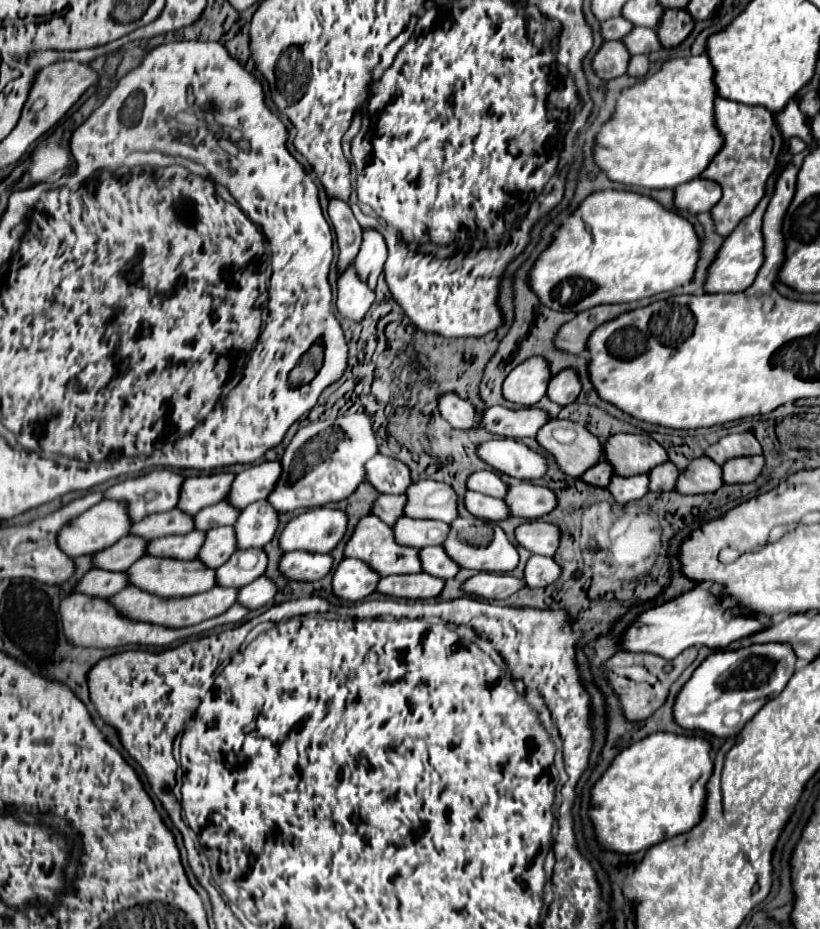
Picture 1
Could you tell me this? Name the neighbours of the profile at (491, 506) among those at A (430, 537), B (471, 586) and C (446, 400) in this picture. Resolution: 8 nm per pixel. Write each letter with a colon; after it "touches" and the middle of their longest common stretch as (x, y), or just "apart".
A: apart
B: apart
C: apart

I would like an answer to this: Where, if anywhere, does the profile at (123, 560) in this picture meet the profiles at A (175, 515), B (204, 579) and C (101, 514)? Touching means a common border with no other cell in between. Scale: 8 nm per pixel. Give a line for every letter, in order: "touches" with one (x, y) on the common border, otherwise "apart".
A: touches (139, 536)
B: touches (134, 562)
C: touches (111, 545)

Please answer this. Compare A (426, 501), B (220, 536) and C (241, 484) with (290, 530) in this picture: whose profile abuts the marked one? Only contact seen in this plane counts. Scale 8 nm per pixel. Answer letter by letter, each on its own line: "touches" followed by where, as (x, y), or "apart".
A: apart
B: apart
C: apart

